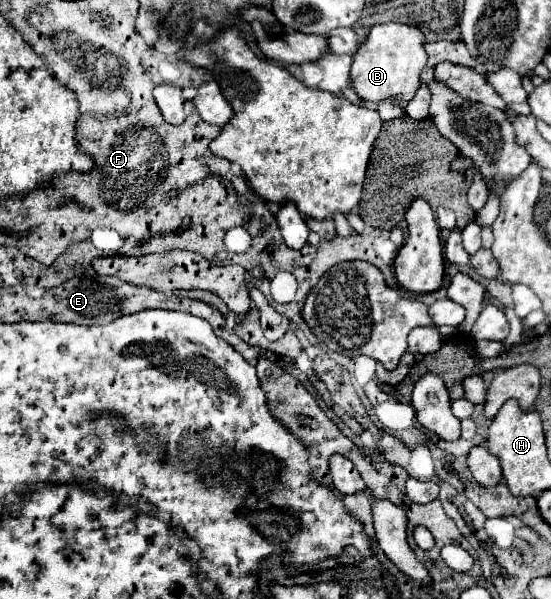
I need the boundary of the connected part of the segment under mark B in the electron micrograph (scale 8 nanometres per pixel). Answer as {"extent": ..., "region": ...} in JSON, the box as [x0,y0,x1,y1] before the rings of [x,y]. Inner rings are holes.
{"extent":[351,21,427,107],"region":[[[393,21],[373,25],[371,33],[361,43],[351,63],[351,81],[357,95],[373,103],[397,97],[399,103],[405,107],[419,89],[421,71],[427,65],[427,53],[423,45],[425,45],[425,35],[413,25],[403,25]]]}

